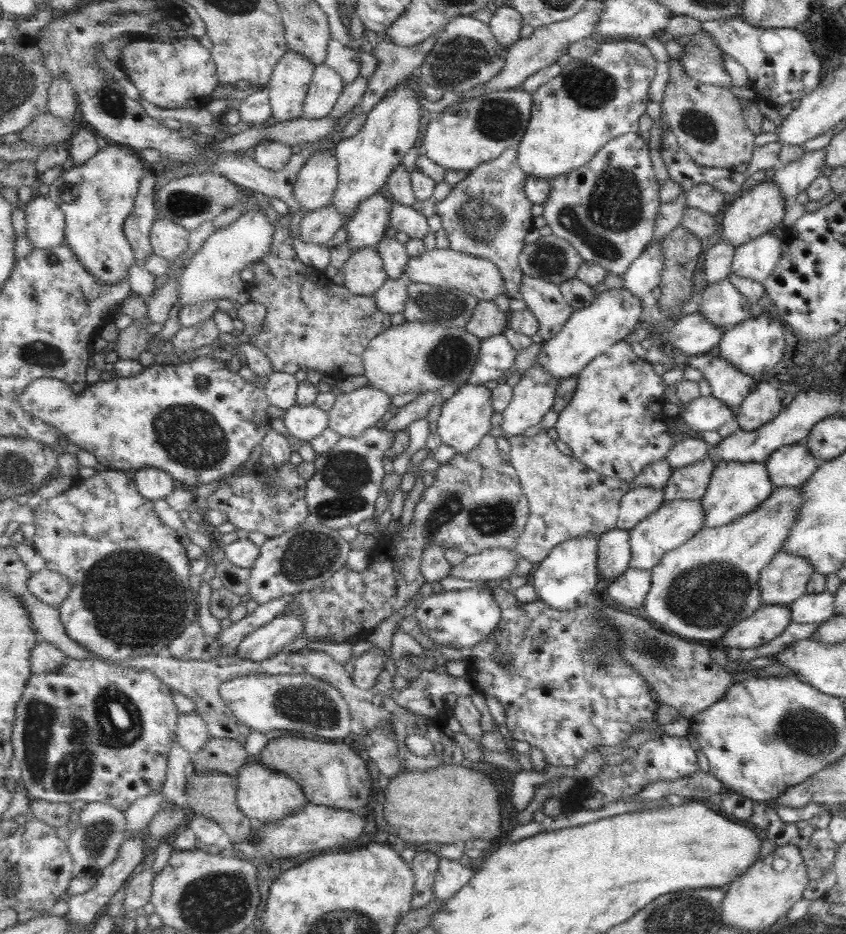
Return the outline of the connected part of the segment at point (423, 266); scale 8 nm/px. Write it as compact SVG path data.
M431 249L420 257L411 257L405 276L406 281L426 282L436 286L459 288L469 292L480 300L495 301L507 294L507 281L503 271L490 258L480 258L464 251L448 249Z

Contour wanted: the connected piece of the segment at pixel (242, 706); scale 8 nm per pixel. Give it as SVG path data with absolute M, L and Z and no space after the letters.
M313 674L239 676L226 681L221 694L240 722L251 730L313 732L324 738L352 737L356 731L350 703L333 684Z

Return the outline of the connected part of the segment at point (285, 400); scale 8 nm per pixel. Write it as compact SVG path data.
M276 371L267 378L266 389L273 406L287 412L299 405L300 380L289 372Z

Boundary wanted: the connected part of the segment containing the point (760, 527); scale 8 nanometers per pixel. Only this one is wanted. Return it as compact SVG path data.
M775 487L763 504L756 508L752 513L748 513L747 515L734 520L734 522L718 527L717 529L703 527L694 538L691 538L687 545L668 553L661 563L656 566L656 568L653 568L653 587L649 594L647 605L645 606L651 620L656 622L656 624L660 625L662 628L668 629L670 632L684 638L689 638L690 640L718 640L718 638L722 639L725 633L737 622L742 622L745 618L751 617L756 610L762 608L764 605L763 599L761 599L759 595L760 573L765 566L768 566L772 557L781 552L784 541L788 538L789 532L796 522L799 508L804 501L800 487Z

